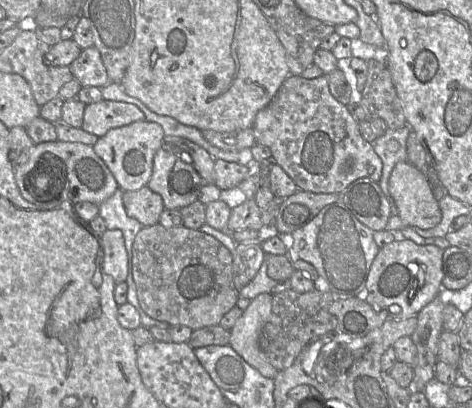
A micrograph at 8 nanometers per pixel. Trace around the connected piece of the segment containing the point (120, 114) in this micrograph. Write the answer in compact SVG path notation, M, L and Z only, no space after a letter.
M103 99L98 103L86 105L81 128L102 137L110 129L143 120L146 120L145 115L136 105Z

